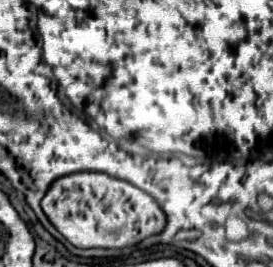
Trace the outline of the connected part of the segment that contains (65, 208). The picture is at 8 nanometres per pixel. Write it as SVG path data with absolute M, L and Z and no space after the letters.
M71 173L55 179L41 199L53 227L75 247L129 247L163 229L163 211L141 189L105 173Z

